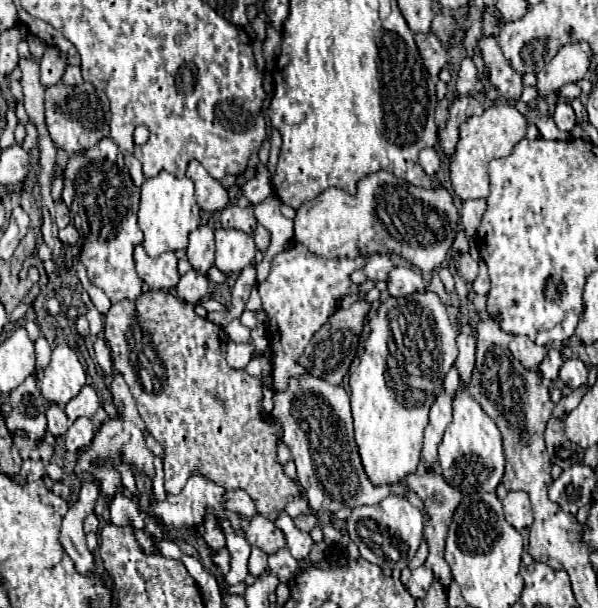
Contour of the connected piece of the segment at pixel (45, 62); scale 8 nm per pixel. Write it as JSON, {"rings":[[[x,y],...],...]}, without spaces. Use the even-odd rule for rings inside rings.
{"rings":[[[53,46],[47,48],[41,58],[41,84],[45,88],[55,86],[57,82],[61,82],[65,68],[67,68],[67,56]]]}

